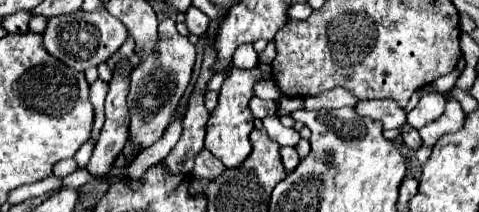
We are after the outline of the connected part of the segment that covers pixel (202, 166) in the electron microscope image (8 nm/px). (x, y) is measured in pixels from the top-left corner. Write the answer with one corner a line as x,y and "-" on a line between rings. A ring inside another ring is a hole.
202,149
196,157
196,161
194,161
192,175
198,177
198,179
212,181
212,179
220,177
224,171
226,171
226,167
212,153
208,153
208,149

